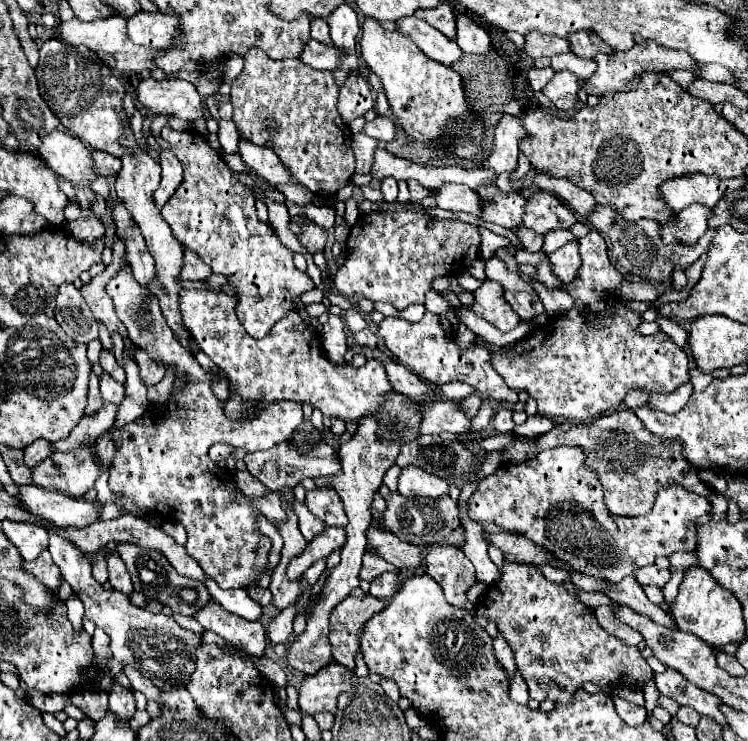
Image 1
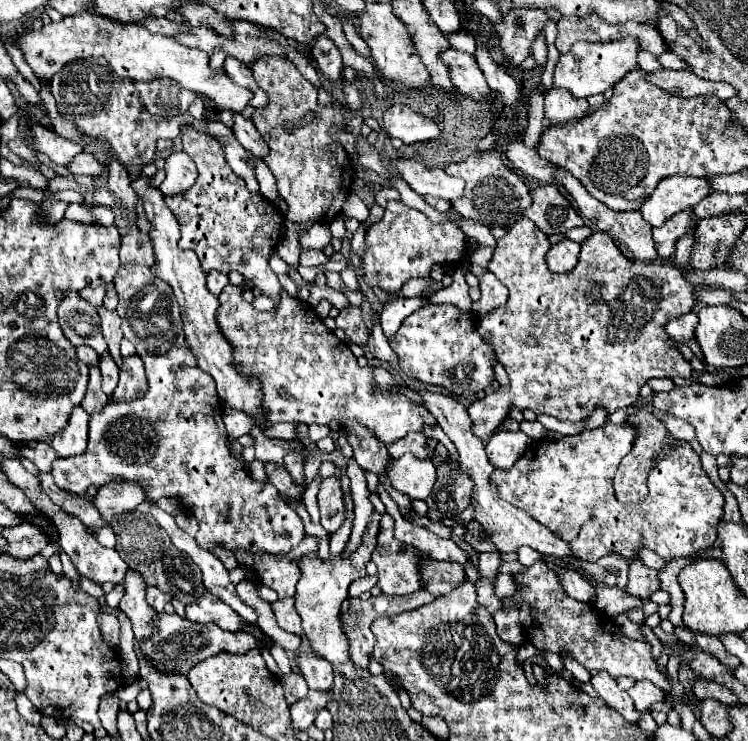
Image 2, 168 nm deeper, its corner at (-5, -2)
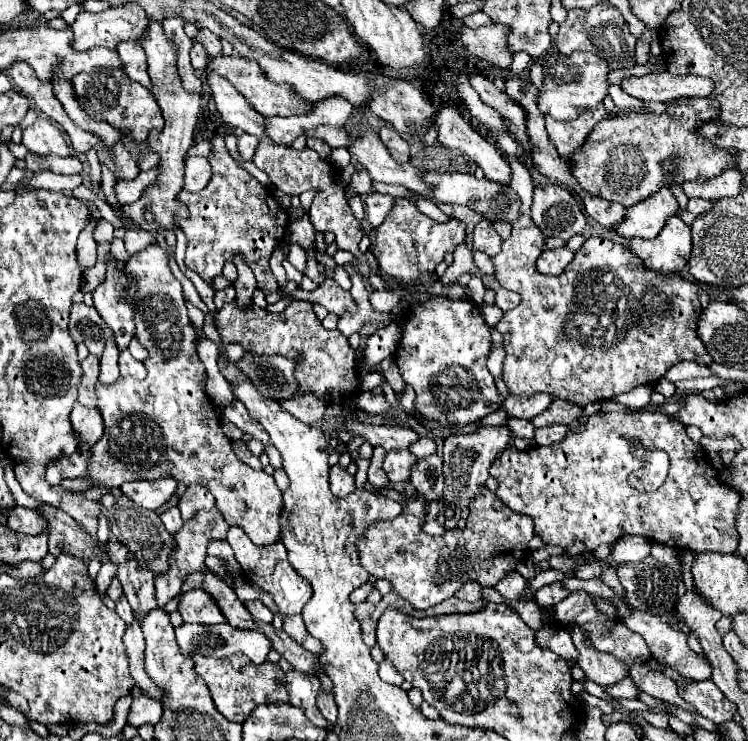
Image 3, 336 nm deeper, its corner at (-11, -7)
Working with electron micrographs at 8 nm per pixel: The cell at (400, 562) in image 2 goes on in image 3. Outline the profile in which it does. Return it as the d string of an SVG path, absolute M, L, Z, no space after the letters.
M481 485L471 499L465 529L455 527L443 535L427 535L423 531L425 517L427 501L423 495L405 499L401 515L371 523L357 543L359 563L369 575L391 581L393 589L415 609L429 609L453 597L469 581L477 581L481 587L495 587L529 555L527 543L533 539L533 521L511 511L487 485Z

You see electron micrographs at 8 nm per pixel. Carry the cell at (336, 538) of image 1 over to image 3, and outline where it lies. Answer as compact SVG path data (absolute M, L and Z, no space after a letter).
M229 527L227 543L231 545L231 549L235 553L235 559L241 565L245 577L249 581L257 583L259 587L263 587L265 591L269 591L283 615L301 613L305 603L311 599L311 585L301 575L297 575L293 571L293 567L287 561L287 551L285 551L281 541L271 543L267 547L255 547L255 543L251 543L251 539L247 539L247 535L245 535L245 531L241 531L241 527Z

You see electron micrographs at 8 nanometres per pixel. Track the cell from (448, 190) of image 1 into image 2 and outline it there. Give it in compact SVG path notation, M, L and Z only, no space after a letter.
M401 158L393 160L393 166L417 194L443 198L447 202L453 202L453 198L461 198L463 194L465 184L461 182L461 178L449 176L441 168L429 168L423 166L421 162Z

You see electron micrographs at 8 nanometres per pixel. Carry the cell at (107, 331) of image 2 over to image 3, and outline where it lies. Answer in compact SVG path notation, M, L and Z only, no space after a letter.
M109 257L105 263L107 277L93 291L93 307L101 319L113 329L119 349L127 349L129 341L135 335L133 307L125 297L135 297L135 287L131 287L131 277L125 269L117 267L117 261Z

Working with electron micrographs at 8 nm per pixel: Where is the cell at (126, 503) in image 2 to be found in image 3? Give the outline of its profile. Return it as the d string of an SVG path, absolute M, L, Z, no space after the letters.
M155 479L155 481L129 481L121 485L121 491L133 499L139 507L145 509L159 509L169 501L175 493L177 483L175 479Z

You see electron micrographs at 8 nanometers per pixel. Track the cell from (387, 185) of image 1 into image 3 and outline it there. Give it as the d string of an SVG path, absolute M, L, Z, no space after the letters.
M369 193L365 197L365 217L367 217L367 221L369 221L369 225L373 229L383 223L383 219L391 211L391 205L393 203L395 203L393 197L381 195L381 193Z

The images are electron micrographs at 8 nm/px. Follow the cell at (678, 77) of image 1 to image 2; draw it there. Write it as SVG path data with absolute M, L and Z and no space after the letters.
M642 48L641 56L638 56L638 62L640 68L647 70L647 72L653 72L653 70L659 70L659 68L661 68L661 64L657 62L657 58L650 52L645 52Z

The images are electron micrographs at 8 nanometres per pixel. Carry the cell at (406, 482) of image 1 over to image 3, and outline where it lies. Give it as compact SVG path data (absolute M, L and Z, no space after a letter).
M409 449L387 451L385 459L383 459L383 471L387 473L391 483L403 483L403 481L409 481L413 463L415 463L415 455Z

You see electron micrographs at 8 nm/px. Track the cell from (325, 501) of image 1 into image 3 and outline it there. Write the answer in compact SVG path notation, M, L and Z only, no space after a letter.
M335 463L329 471L329 483L331 483L331 491L337 497L345 497L355 489L355 477L347 473L345 467L341 467L339 463Z

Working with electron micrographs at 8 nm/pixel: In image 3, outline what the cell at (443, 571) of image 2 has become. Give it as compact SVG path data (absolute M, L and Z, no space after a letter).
M467 583L455 593L455 597L463 599L463 601L477 601L477 599L481 599L481 585L479 583Z

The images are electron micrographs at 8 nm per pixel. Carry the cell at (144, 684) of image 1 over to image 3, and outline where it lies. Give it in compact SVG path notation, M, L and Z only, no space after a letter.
M121 595L121 597L115 601L115 611L121 615L121 619L123 619L127 625L131 625L133 613L131 613L131 607L129 607L129 603L127 603L125 595Z

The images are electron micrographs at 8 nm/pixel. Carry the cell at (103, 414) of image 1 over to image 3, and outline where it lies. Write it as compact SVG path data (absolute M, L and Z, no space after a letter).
M129 349L121 351L119 355L119 369L121 369L121 375L123 377L135 377L135 379L145 379L147 371L145 371L145 365L141 361L137 361Z

